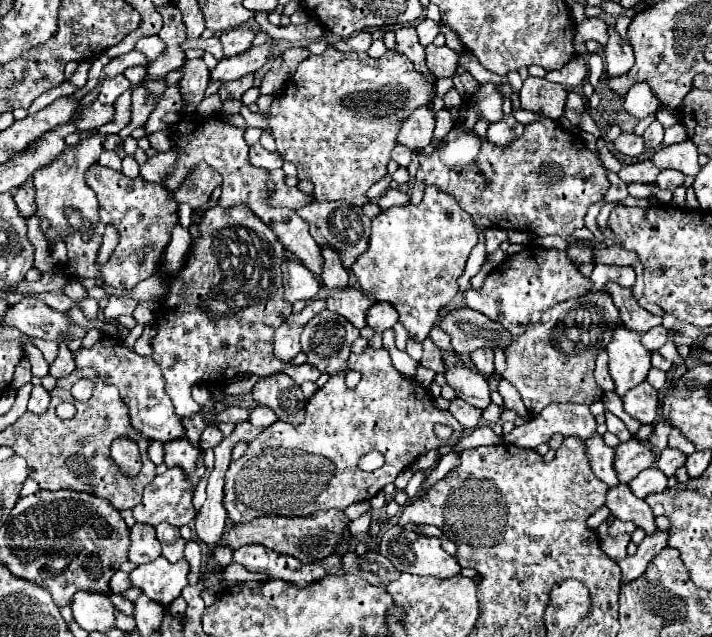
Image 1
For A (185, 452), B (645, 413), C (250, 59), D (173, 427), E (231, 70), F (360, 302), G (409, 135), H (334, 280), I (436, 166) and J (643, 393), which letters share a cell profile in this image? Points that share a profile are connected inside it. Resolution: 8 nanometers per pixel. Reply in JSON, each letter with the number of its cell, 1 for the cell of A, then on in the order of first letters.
{"A":1,"B":2,"C":3,"D":4,"E":3,"F":5,"G":6,"H":7,"I":8,"J":2}

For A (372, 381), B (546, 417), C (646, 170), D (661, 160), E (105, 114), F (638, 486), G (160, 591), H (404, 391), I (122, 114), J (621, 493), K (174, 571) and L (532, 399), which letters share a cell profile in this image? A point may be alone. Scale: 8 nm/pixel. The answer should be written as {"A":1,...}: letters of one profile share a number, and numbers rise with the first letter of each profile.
{"A":1,"B":2,"C":3,"D":4,"E":5,"F":6,"G":7,"H":1,"I":8,"J":9,"K":7,"L":10}

